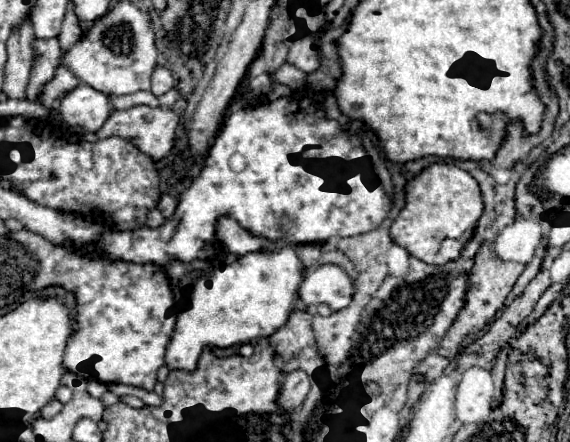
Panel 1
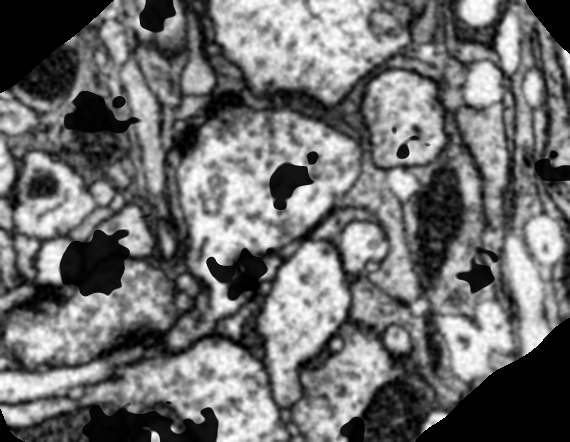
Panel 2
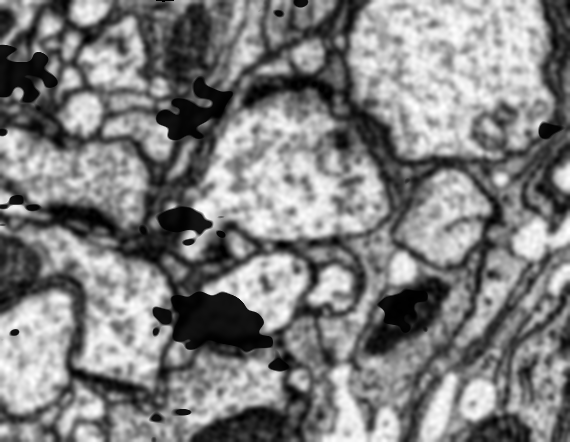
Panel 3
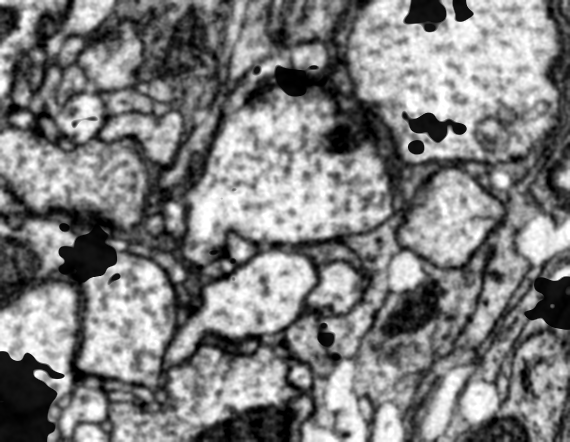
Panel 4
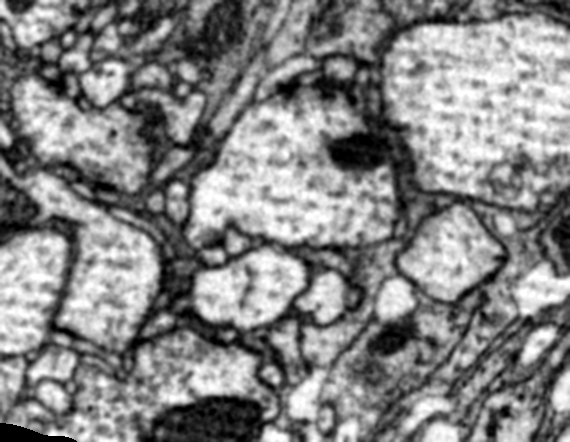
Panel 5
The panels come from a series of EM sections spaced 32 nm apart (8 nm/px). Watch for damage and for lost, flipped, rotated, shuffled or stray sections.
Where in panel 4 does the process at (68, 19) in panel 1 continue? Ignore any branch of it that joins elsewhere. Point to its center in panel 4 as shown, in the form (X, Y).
(70, 53)

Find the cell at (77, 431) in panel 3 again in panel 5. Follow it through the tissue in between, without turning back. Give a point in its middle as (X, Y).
(49, 392)

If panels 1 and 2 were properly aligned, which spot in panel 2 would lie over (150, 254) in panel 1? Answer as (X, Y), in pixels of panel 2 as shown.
(201, 331)

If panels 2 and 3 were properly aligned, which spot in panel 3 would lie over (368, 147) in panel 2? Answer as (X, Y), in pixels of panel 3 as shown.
(396, 215)

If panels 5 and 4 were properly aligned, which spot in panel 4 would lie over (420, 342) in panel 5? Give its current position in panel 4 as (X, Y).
(442, 313)

